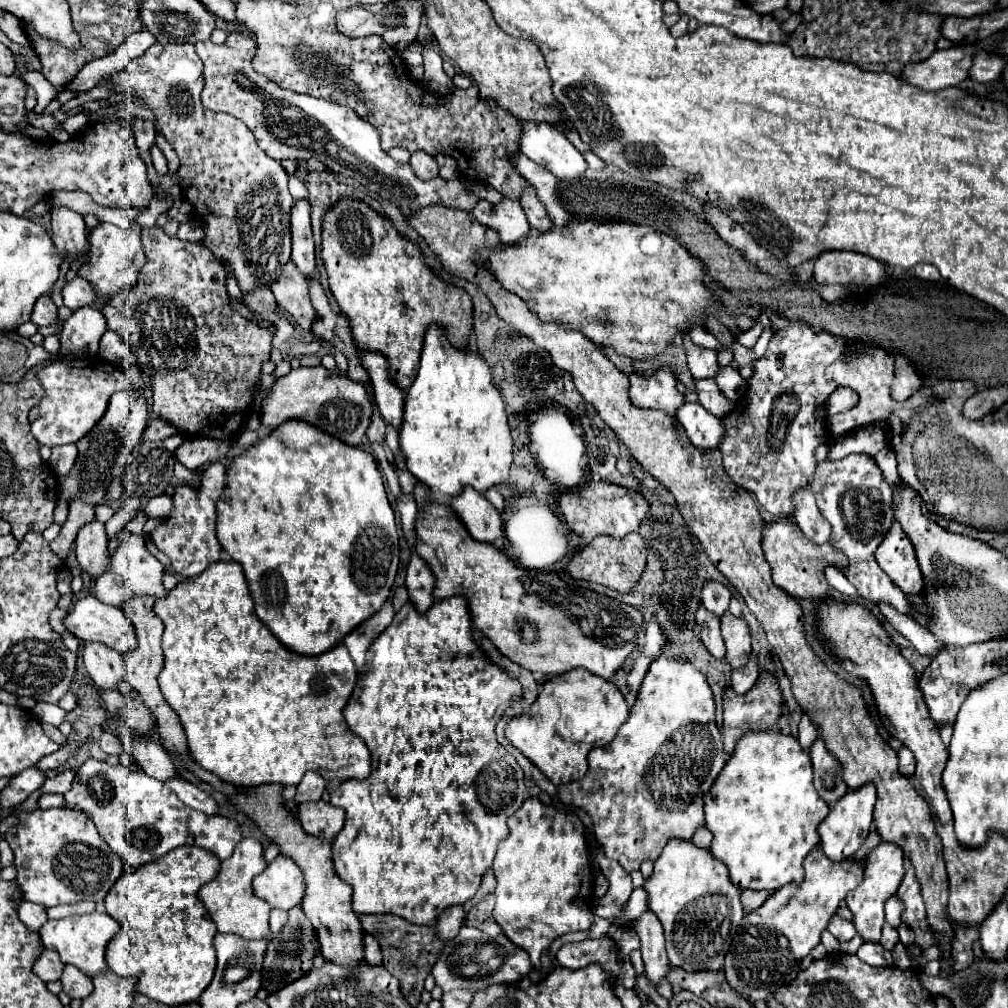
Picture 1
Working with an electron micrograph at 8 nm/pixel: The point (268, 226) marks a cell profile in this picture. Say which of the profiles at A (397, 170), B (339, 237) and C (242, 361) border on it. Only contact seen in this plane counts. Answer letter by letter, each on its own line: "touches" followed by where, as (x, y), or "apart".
A: touches (227, 112)
B: apart
C: touches (210, 252)

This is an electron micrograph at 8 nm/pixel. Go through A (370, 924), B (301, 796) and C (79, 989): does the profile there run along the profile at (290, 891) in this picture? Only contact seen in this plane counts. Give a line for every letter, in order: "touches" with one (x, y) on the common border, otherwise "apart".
A: apart
B: apart
C: apart

